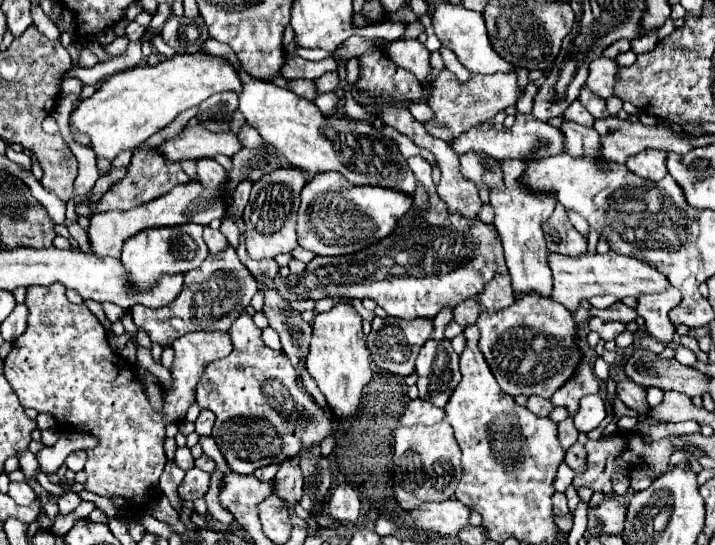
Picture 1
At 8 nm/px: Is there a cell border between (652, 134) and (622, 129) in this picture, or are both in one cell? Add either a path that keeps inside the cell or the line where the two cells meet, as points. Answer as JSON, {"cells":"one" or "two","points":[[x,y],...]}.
{"cells":"one","points":[[637,132]]}

